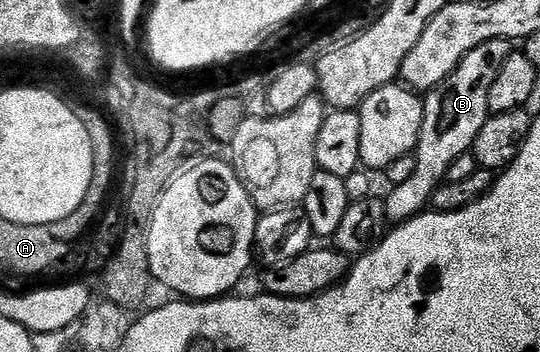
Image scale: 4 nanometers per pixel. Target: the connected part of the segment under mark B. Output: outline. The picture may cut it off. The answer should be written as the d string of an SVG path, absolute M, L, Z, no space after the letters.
M490 40L477 50L469 50L463 61L445 78L443 84L432 88L423 100L423 121L421 134L413 153L415 165L413 174L405 178L405 182L394 185L391 193L385 196L387 218L392 225L403 224L419 215L431 203L433 190L447 179L449 166L453 166L453 158L470 153L477 134L481 134L481 126L485 126L488 118L487 91L493 86L493 78L501 70L505 58L513 51L510 40Z

